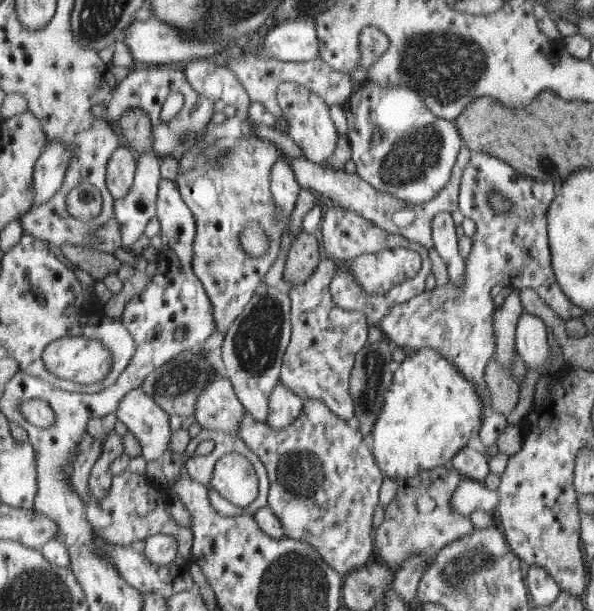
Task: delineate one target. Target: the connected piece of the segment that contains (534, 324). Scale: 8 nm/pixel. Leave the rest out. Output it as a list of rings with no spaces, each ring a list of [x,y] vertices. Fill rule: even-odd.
[[[522,311],[515,325],[515,349],[531,371],[545,371],[549,341],[543,320],[531,313]]]

